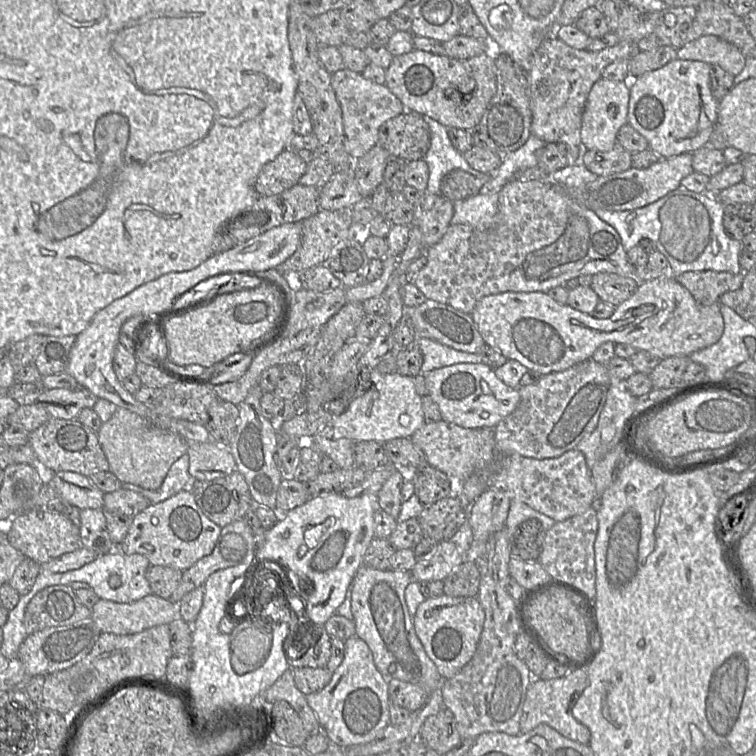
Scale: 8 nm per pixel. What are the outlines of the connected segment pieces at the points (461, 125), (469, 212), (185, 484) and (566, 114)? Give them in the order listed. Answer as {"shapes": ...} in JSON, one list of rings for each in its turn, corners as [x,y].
{"shapes":[[[[414,48],[406,54],[393,56],[390,66],[385,69],[385,85],[401,101],[405,110],[428,116],[446,128],[471,131],[480,122],[497,90],[494,53],[494,49],[490,49],[479,56],[458,60]]],[[[479,193],[461,201],[452,201],[454,214],[451,225],[465,224],[475,229],[486,229],[491,227],[493,219],[498,213],[498,193]]],[[[186,453],[172,464],[159,489],[149,490],[130,483],[122,483],[122,488],[138,492],[149,499],[151,504],[157,504],[190,487],[193,479],[188,469],[189,456]]],[[[552,36],[545,39],[534,52],[528,74],[532,134],[547,143],[567,145],[571,163],[580,161],[583,148],[581,127],[588,94],[602,71],[618,60],[630,60],[640,52],[638,41],[620,40],[615,46],[601,51],[578,50]]]]}

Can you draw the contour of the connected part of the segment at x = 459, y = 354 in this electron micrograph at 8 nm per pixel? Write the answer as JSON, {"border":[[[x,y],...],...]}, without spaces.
{"border":[[[418,337],[411,345],[416,345],[423,355],[421,374],[424,376],[433,369],[457,363],[483,363],[481,354],[458,351],[429,338]]]}

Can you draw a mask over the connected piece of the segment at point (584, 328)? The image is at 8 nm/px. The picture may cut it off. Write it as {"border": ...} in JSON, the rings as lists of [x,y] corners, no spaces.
{"border":[[[665,274],[653,280],[640,282],[635,293],[619,304],[606,319],[578,311],[568,304],[560,304],[546,292],[504,292],[483,297],[471,317],[487,346],[499,351],[508,360],[516,360],[529,371],[541,376],[564,371],[590,359],[605,342],[629,344],[665,359],[671,356],[689,356],[695,351],[715,344],[722,336],[724,321],[719,304],[702,305],[676,278]]]}

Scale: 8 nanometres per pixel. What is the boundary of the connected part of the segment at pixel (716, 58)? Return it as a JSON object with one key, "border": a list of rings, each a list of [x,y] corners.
{"border":[[[704,35],[677,50],[677,58],[717,64],[738,75],[745,66],[746,57],[733,44],[714,35]]]}

